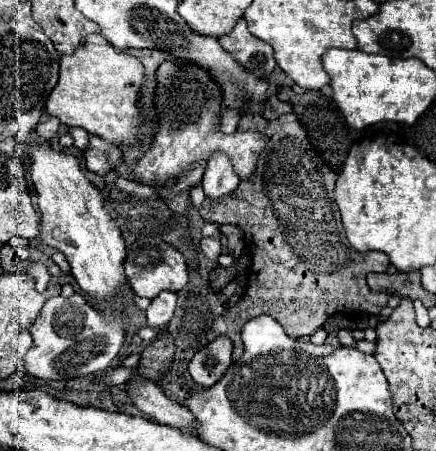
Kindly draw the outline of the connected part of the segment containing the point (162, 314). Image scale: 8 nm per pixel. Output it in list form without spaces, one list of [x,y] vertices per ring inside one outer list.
[[[162,291],[158,297],[152,299],[150,307],[146,309],[146,317],[148,317],[148,325],[150,327],[162,327],[166,325],[176,309],[176,299],[178,295],[174,291]]]

